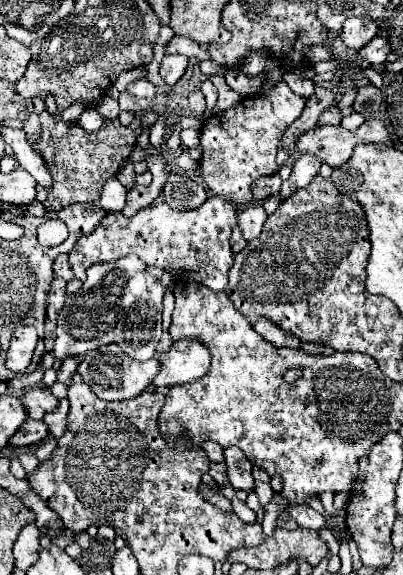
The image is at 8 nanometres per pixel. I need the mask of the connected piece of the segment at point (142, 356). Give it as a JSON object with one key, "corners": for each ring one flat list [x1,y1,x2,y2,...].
{"corners":[[135,254,87,268,87,280,77,292,65,298,65,304,57,316,53,346,55,360,63,362,69,356,85,354,105,344,119,344,139,362,151,360,163,332,163,294,173,282,175,278,169,272,165,272,161,278,151,276,147,272,147,264,143,264]]}

